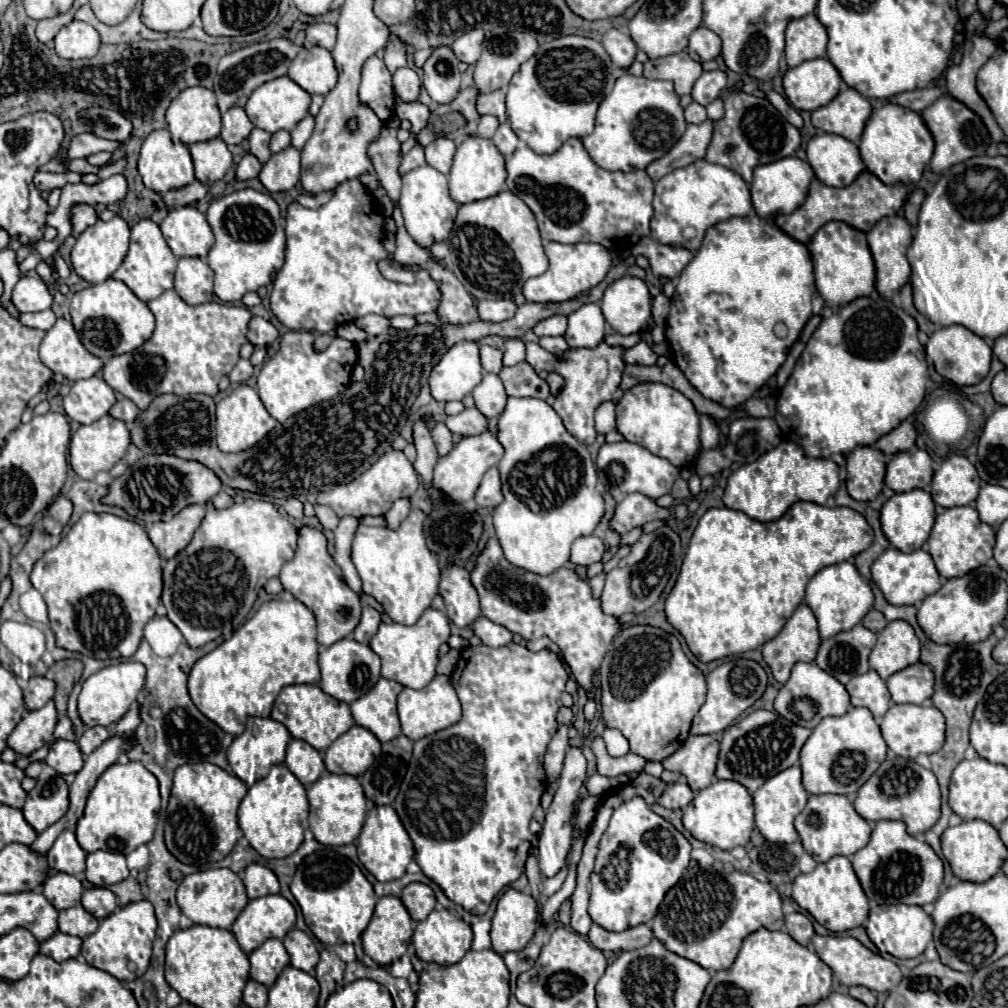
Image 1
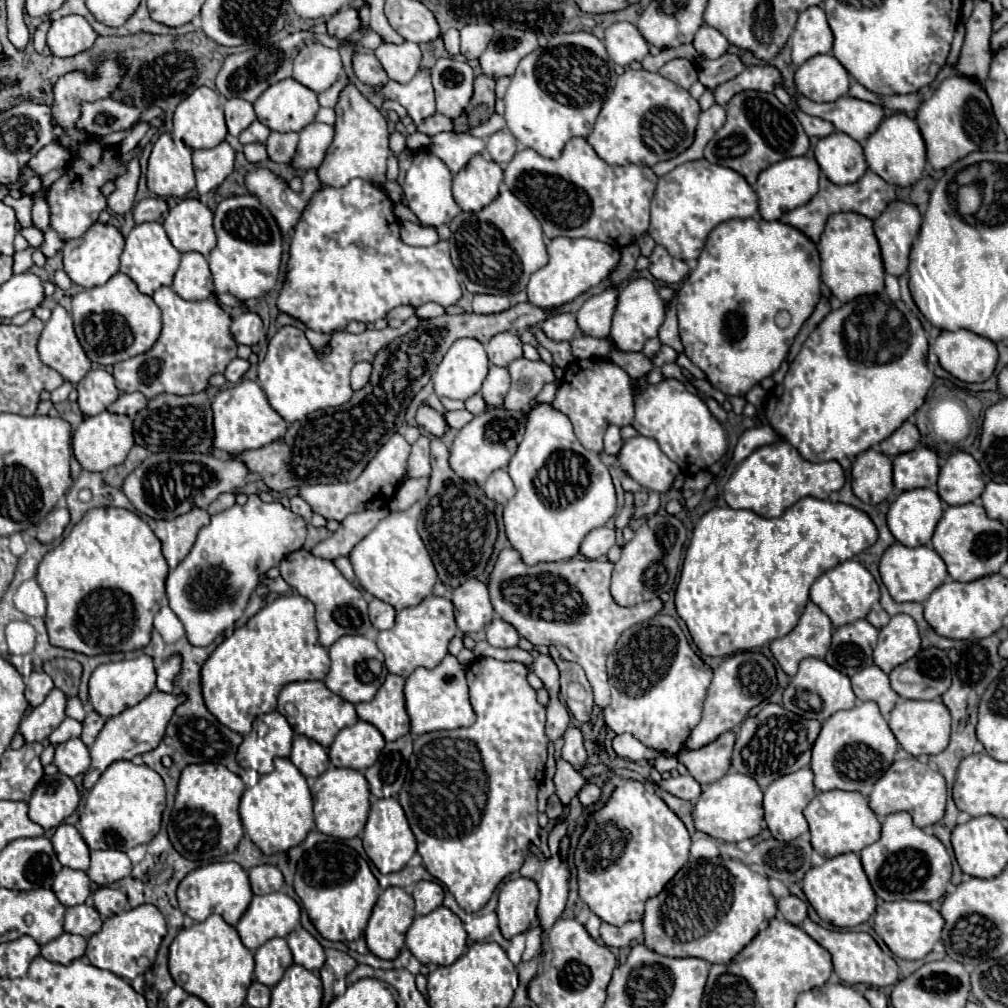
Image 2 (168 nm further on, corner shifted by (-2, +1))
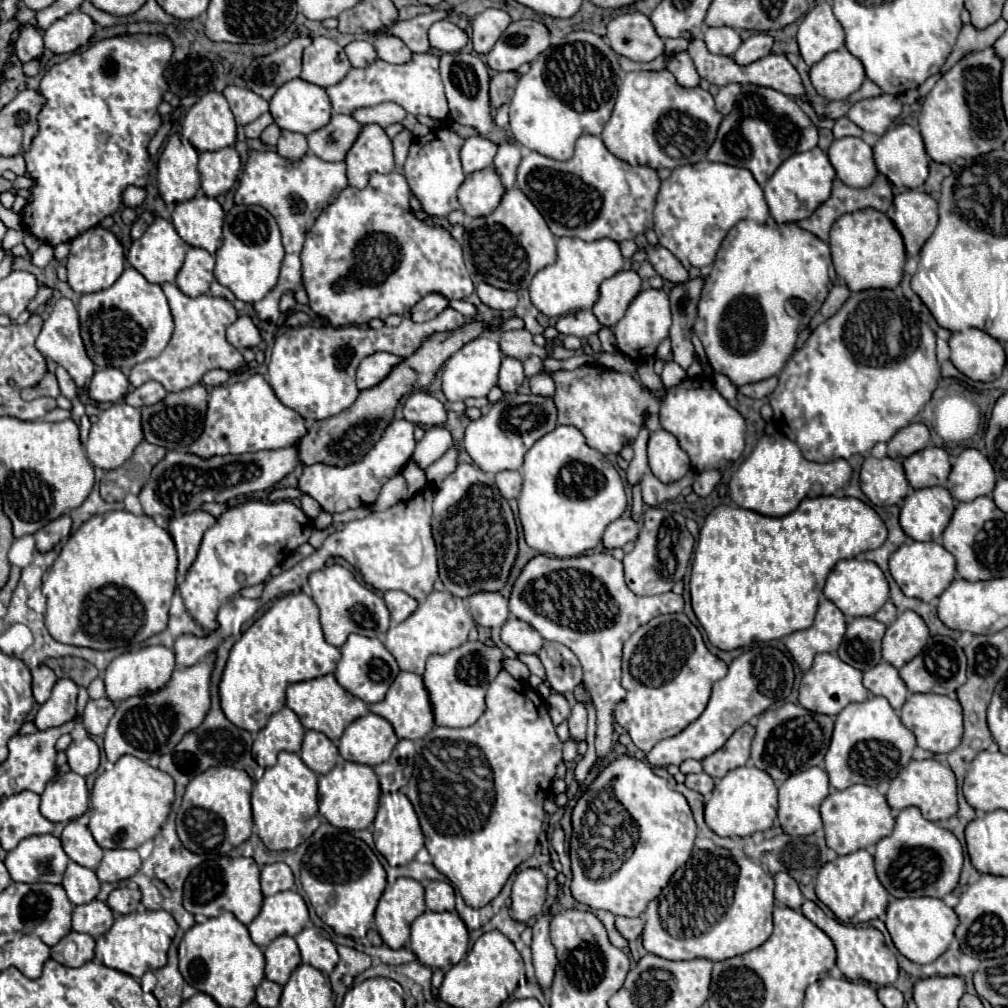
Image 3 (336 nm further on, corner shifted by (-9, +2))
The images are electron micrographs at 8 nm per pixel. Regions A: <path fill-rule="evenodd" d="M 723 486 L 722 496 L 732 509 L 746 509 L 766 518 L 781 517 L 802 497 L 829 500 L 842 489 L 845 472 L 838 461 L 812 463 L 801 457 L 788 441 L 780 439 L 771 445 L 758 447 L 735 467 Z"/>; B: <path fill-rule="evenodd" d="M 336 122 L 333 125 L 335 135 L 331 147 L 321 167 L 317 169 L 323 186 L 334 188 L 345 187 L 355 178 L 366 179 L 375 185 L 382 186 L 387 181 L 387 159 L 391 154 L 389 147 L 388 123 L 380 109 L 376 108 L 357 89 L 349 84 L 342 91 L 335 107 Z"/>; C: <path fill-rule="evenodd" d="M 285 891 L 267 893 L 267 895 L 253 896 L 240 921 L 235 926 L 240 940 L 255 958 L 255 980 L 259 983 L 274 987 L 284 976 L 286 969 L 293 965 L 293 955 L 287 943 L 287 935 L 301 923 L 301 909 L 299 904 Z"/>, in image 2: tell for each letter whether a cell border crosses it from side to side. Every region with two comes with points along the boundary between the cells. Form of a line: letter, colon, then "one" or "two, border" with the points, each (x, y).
A: one
B: one
C: two, border (285, 939), (279, 936), (269, 938), (254, 953)

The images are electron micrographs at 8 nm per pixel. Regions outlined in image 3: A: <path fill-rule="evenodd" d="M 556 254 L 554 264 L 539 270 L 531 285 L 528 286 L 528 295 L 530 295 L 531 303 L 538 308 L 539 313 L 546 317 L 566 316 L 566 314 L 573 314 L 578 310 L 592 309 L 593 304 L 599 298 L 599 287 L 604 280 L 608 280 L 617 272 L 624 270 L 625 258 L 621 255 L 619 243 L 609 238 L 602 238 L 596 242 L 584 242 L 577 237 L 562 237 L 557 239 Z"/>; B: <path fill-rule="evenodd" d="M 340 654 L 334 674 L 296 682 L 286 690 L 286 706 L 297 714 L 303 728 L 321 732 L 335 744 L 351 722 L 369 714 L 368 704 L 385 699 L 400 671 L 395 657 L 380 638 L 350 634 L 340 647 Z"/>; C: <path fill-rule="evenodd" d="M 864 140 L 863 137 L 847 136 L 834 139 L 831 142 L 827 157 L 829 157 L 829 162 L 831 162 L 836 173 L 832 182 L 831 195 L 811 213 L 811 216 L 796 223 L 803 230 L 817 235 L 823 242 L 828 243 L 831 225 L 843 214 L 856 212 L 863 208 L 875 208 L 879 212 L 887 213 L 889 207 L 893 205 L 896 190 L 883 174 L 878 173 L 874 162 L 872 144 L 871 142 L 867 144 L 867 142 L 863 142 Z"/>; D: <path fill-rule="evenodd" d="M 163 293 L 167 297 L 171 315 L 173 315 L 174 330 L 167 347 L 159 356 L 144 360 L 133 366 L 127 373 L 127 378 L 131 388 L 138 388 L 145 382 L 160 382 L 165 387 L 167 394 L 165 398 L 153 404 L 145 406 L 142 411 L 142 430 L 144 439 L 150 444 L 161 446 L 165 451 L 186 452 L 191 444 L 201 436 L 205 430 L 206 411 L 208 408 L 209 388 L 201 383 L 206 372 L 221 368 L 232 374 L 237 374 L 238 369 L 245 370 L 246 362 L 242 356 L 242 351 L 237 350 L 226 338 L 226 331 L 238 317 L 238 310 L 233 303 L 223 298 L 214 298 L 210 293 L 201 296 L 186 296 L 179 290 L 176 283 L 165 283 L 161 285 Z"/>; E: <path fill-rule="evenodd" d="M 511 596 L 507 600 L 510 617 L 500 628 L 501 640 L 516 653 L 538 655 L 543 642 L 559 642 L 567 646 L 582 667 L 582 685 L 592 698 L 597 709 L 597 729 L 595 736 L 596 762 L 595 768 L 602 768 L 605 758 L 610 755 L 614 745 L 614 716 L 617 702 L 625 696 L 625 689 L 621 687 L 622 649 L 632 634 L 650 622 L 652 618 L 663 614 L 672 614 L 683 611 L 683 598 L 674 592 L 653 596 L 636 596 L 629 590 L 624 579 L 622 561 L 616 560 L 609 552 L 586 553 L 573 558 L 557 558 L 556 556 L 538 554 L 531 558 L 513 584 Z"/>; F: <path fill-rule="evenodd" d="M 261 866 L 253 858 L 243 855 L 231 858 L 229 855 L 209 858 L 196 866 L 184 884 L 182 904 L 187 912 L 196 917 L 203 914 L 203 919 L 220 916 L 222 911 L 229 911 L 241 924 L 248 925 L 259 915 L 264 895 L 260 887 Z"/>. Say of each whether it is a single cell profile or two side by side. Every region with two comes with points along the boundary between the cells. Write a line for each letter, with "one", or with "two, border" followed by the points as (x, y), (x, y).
A: one
B: two, border (334, 674), (334, 678), (341, 686), (367, 704)
C: two, border (877, 172), (872, 181), (864, 187), (847, 185), (836, 176)
D: two, border (200, 383), (183, 389), (167, 393)
E: two, border (511, 616), (513, 615), (528, 623), (545, 640)
F: one

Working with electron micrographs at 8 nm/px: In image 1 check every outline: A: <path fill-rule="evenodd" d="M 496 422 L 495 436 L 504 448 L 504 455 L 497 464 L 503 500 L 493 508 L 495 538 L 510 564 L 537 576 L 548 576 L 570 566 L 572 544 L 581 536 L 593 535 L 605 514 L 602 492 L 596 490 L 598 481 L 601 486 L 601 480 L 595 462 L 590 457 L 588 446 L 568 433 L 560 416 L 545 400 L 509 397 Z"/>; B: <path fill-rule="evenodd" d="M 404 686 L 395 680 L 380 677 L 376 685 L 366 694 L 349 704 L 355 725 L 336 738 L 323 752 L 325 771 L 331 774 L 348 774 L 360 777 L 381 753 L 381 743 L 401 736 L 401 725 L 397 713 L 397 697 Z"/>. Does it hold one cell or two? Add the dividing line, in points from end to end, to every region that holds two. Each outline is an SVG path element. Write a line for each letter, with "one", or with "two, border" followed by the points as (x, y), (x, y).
A: one
B: two, border (355, 725), (365, 727), (380, 743)

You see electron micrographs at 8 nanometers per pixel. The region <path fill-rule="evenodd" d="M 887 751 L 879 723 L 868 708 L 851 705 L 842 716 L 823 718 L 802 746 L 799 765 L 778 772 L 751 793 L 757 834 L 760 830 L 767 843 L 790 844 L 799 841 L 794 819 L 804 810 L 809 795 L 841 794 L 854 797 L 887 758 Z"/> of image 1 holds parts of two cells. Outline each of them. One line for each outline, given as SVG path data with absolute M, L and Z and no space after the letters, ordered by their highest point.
M851 705L846 714L823 718L811 730L799 754L802 786L808 795L841 794L854 797L887 758L887 751L879 723L872 713L868 708Z
M799 765L790 766L768 778L760 788L751 793L755 814L755 830L764 836L764 842L790 844L799 841L799 834L794 828L794 819L807 804L808 792L802 786L802 772Z

